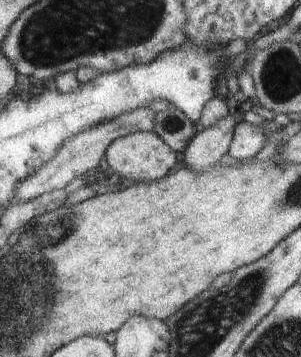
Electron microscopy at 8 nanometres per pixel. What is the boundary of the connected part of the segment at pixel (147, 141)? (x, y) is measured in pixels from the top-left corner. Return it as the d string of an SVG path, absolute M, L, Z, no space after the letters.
M154 131L132 132L132 134L116 140L107 152L107 160L111 168L128 180L138 183L152 183L164 178L176 164L176 158L178 156L174 149Z

